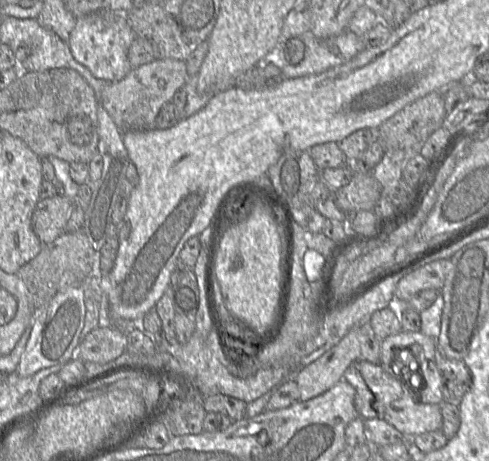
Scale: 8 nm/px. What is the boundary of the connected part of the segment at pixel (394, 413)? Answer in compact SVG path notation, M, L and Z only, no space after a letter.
M409 393L391 402L383 419L407 438L442 429L440 406L414 401Z

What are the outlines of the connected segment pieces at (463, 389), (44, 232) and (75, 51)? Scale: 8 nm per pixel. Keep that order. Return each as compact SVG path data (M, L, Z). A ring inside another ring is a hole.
M436 343L436 351L435 351L435 362L437 365L437 368L441 375L441 390L442 390L442 400L443 402L447 402L456 406L459 406L461 403L462 398L466 394L466 392L469 390L471 386L471 373L469 368L466 366L463 360L454 360L454 359L448 359L447 357L443 356L438 350L437 350L437 343Z
M64 195L39 200L36 204L31 226L42 244L48 244L65 232L70 216L71 201Z
M101 9L76 18L68 45L75 60L84 65L95 78L116 82L123 79L132 69L127 54L136 37L127 21L126 12Z

